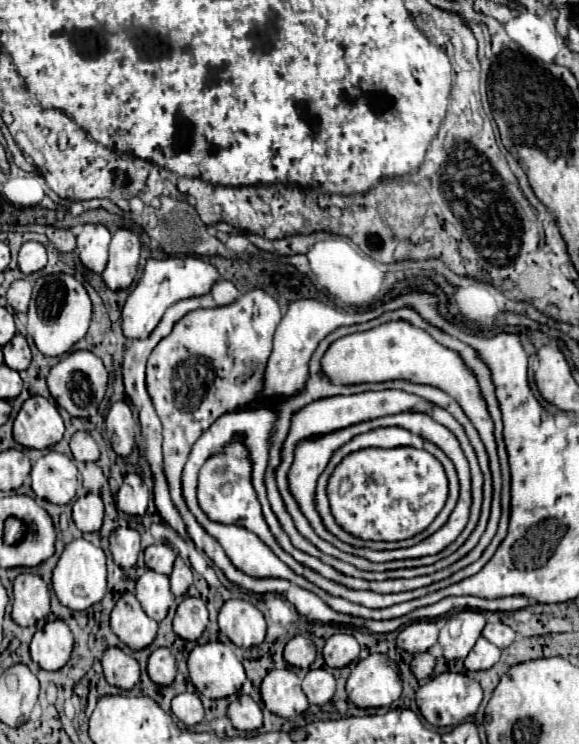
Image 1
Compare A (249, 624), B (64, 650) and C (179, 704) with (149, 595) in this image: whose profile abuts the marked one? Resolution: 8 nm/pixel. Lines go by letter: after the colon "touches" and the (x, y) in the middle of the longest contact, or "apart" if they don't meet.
A: apart
B: apart
C: apart

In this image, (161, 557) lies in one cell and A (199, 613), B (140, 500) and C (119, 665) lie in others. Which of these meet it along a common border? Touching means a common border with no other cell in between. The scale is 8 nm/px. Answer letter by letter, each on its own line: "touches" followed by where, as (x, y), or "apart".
A: apart
B: apart
C: apart

